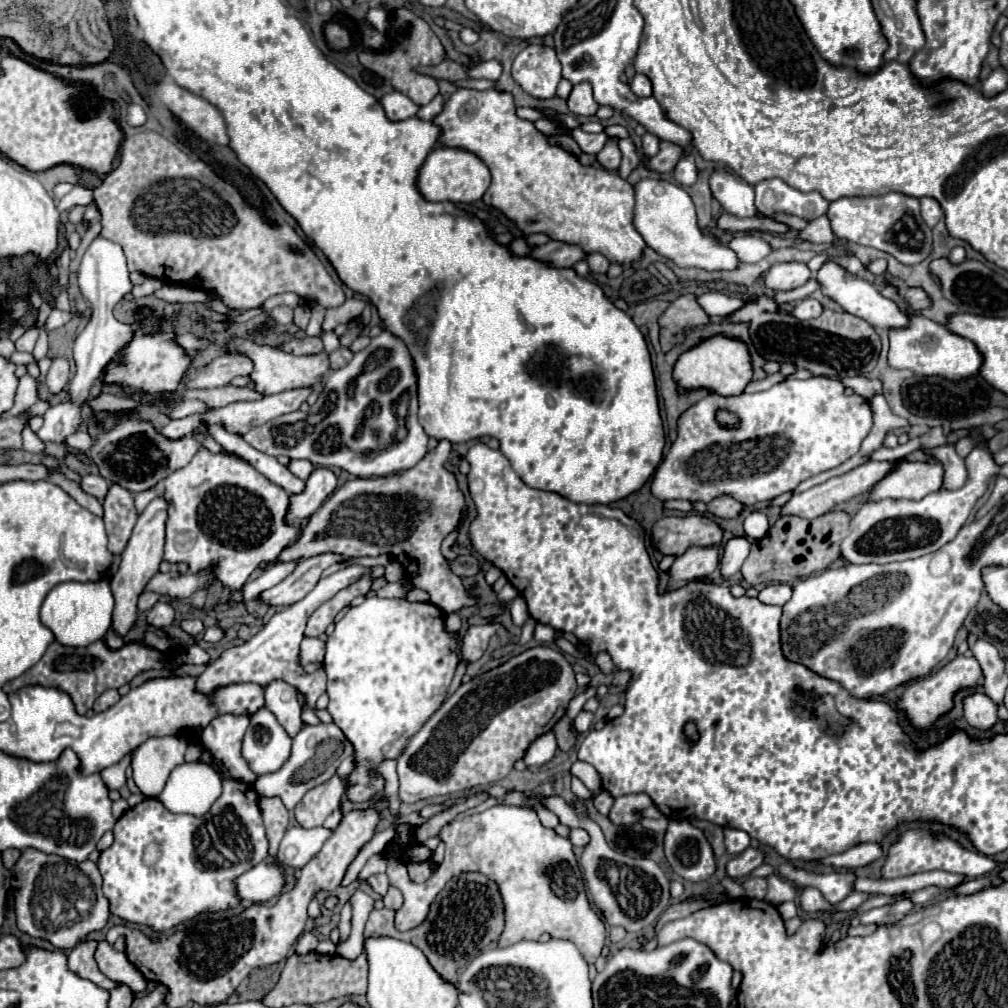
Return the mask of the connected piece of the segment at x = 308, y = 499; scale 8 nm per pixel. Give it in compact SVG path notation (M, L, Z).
M315 466L311 476L305 480L305 488L289 496L287 524L303 524L303 518L311 516L327 496L337 488L337 476L323 466Z

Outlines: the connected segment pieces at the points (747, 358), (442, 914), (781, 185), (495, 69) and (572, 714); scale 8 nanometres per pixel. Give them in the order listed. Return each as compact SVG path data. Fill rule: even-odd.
M715 334L711 338L701 340L693 348L685 350L675 366L673 366L673 380L681 392L691 392L705 388L711 394L719 396L739 396L745 392L747 384L753 380L753 362L747 344L739 338L731 338L725 334Z
M467 872L447 882L447 886L439 892L435 902L431 904L427 920L423 920L423 924L419 924L415 930L411 932L395 930L393 918L395 918L395 910L389 908L373 910L365 924L365 938L389 936L389 938L411 942L427 956L431 966L447 982L457 984L459 970L465 968L467 962L473 960L477 954L481 954L487 946L499 940L505 924L505 908L503 908L503 898L499 896L499 886L493 880L489 880L479 872Z
M763 180L755 186L755 206L759 212L787 212L807 222L827 212L827 200L819 192L803 194L783 180Z
M489 60L489 62L481 62L475 68L469 68L469 78L489 78L489 80L497 80L501 76L501 64L497 60Z
M588 687L582 693L575 696L570 701L565 714L569 716L569 718L574 720L581 711L581 709L583 708L584 704L587 702L587 700L596 694L596 691L597 691L596 688Z

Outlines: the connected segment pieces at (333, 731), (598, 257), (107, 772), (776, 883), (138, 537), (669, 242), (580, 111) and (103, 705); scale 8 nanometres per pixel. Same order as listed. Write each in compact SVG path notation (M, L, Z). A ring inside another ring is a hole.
M321 722L317 726L303 726L301 732L293 738L291 758L285 762L285 766L281 770L259 776L255 782L255 790L261 792L263 796L279 796L283 800L285 808L293 810L297 806L297 802L305 796L307 790L329 780L335 774L339 760L343 760L351 754L353 754L351 744L345 740L343 732L333 722L331 724ZM317 748L319 748L319 754L317 754Z
M599 252L587 254L587 262L589 262L591 272L601 272L601 274L605 274L607 268L609 268L609 264L611 264L611 262L609 262L603 254L599 254Z
M125 756L119 764L115 764L115 766L111 766L111 768L105 768L103 772L101 772L101 778L103 778L103 782L109 786L109 788L121 788L123 784L125 784L125 768L129 766L129 762L131 762L131 756Z
M769 874L767 884L769 884L769 892L765 900L773 906L787 900L795 900L799 896L799 888L795 888L795 884L791 884L789 880L783 880L779 874Z
M159 494L137 518L137 524L127 542L127 548L121 554L121 566L119 566L117 574L111 578L111 592L115 596L113 630L121 638L125 638L137 622L137 616L139 616L137 598L145 590L147 580L151 580L151 576L155 576L159 572L159 564L163 560L163 544L165 544L165 520L167 520L167 502Z
M645 178L635 186L635 228L657 254L673 260L681 268L703 268L703 270L733 270L739 262L737 254L715 242L713 236L705 236L695 218L695 206L691 196L677 184L665 180Z
M575 84L567 102L569 110L575 116L593 116L599 108L599 104L595 104L595 98L591 96L591 84Z
M105 690L105 692L95 700L95 704L93 704L93 712L103 712L103 710L107 710L107 708L113 706L119 698L121 698L121 696L119 696L117 690Z

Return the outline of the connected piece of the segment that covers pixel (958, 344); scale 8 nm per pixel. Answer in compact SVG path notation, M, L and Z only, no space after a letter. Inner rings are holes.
M911 312L911 316L915 316L911 328L889 328L889 366L909 368L921 376L943 376L949 380L967 378L979 372L981 354L971 340L949 332L943 324L923 318L917 312Z

